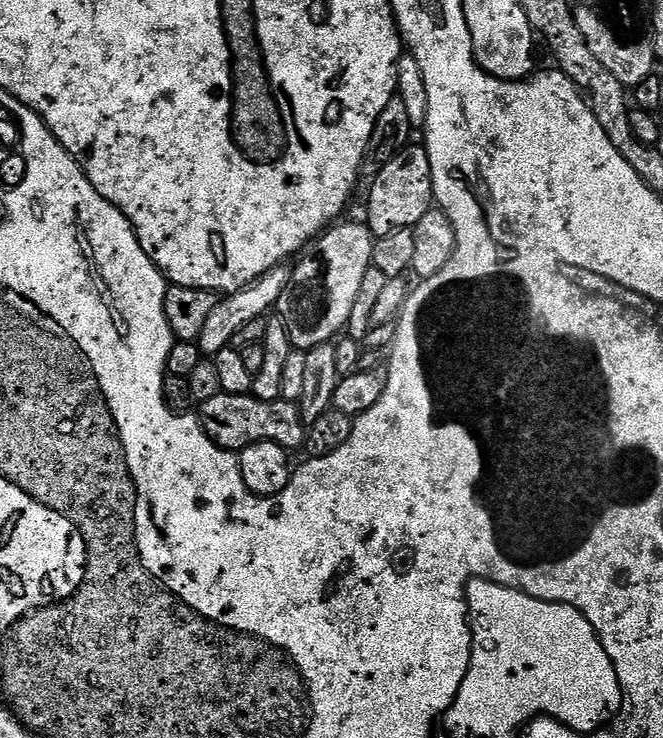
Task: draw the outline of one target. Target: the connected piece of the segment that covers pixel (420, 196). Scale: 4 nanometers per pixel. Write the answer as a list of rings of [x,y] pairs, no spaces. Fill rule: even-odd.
[[[410,144],[402,149],[372,182],[364,217],[373,237],[384,238],[400,229],[412,228],[433,207],[433,180],[428,151],[422,144]]]

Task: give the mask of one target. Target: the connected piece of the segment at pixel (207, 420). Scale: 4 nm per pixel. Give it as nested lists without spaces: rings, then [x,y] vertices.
[[[220,392],[214,398],[203,401],[199,408],[198,419],[204,432],[215,444],[228,452],[238,454],[246,446],[254,446],[254,442],[271,440],[289,450],[305,447],[306,425],[299,407],[291,400],[281,398],[274,402],[262,402],[251,394],[243,396]]]

